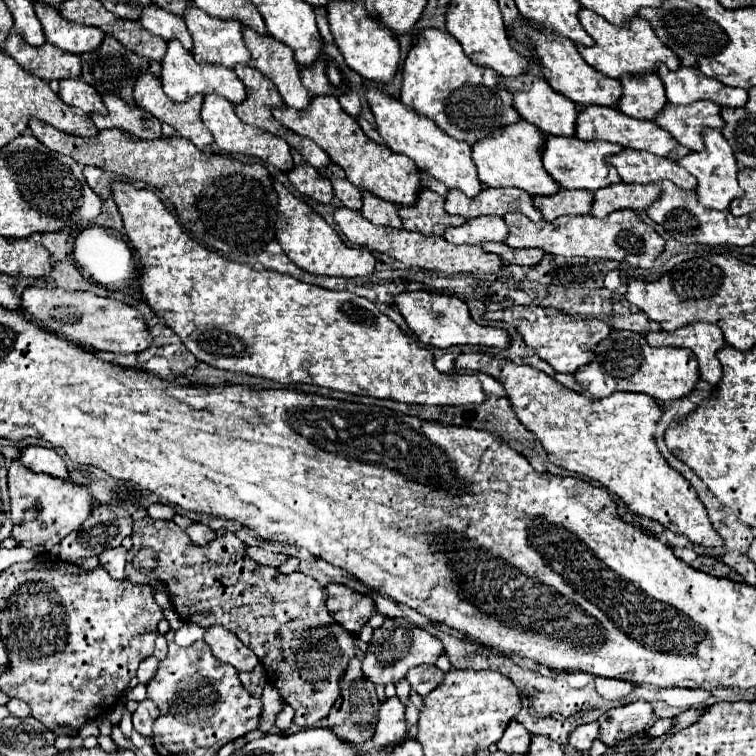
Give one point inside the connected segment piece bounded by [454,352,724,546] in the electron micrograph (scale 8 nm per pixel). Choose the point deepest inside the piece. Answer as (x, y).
(611, 440)

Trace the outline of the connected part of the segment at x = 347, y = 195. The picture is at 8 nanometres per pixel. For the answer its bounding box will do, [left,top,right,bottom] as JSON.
[320,162,362,210]

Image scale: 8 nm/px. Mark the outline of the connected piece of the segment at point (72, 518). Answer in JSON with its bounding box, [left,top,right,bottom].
[8,460,92,552]

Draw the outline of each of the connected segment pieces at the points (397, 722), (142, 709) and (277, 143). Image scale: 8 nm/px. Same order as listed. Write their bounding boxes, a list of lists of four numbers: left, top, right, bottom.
[[372,696,408,746],[132,700,158,740],[202,94,292,172]]

